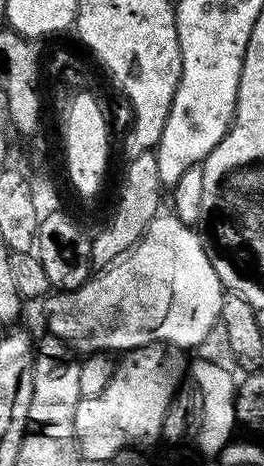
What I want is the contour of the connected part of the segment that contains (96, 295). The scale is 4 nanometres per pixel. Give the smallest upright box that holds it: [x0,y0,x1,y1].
[43,213,224,353]

